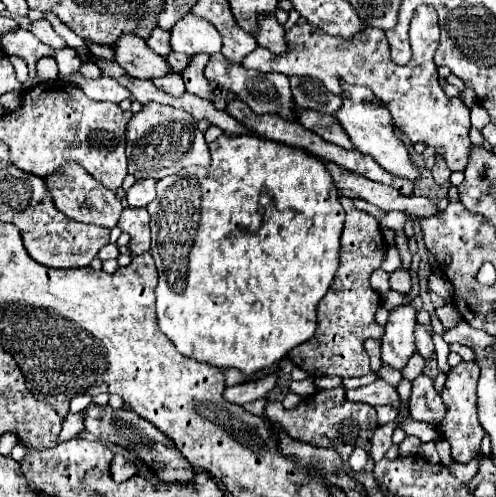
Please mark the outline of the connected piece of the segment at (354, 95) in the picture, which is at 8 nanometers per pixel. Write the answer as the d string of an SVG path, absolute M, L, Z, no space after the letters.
M348 86L344 88L344 98L342 98L342 108L334 114L336 120L342 124L342 128L346 130L346 134L350 136L352 144L356 146L356 150L370 154L386 172L406 178L412 184L416 184L420 180L420 168L412 164L408 148L402 140L398 140L396 132L394 132L394 124L392 124L392 116L388 116L388 110L380 108L378 100L372 100L372 92L368 92L368 88L364 86Z

